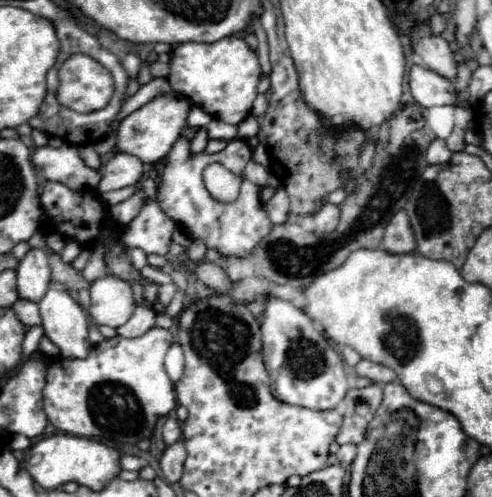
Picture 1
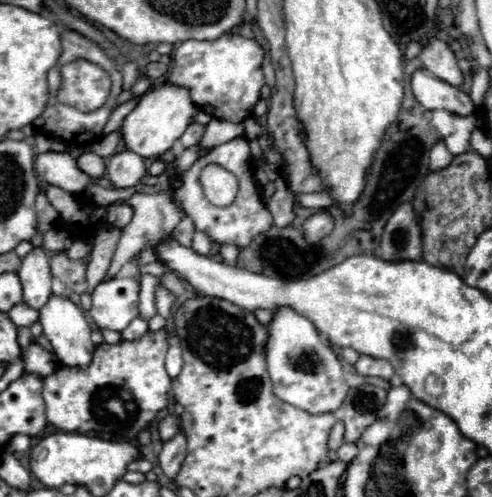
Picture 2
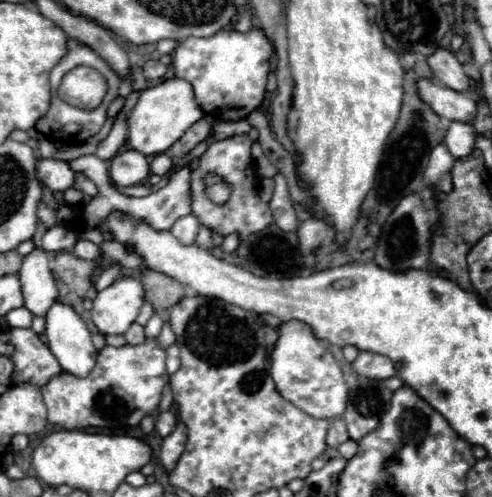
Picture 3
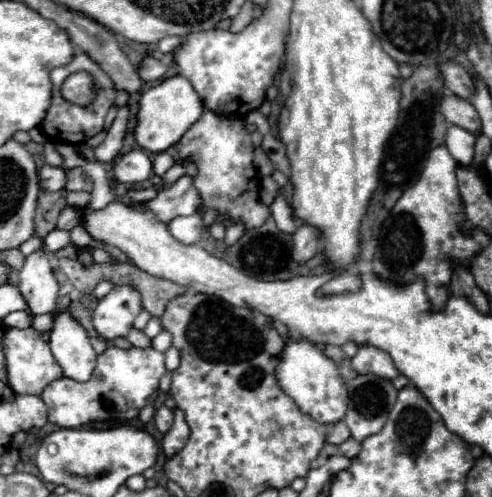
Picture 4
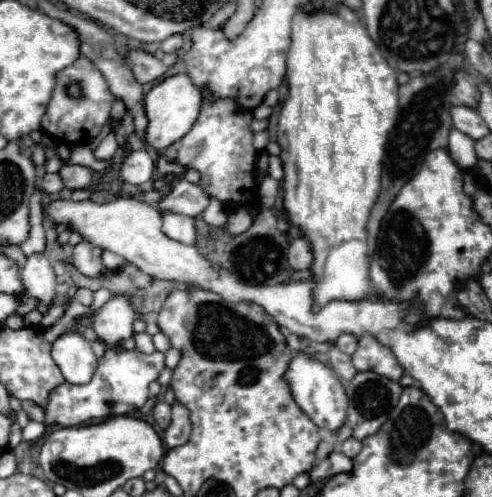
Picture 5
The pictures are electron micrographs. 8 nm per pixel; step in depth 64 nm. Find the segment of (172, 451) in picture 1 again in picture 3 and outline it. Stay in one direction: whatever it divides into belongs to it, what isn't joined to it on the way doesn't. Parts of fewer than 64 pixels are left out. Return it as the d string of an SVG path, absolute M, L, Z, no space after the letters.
M178 422L174 432L164 438L162 450L160 450L160 460L166 470L172 470L176 466L176 460L184 452L184 446L186 446L186 426Z

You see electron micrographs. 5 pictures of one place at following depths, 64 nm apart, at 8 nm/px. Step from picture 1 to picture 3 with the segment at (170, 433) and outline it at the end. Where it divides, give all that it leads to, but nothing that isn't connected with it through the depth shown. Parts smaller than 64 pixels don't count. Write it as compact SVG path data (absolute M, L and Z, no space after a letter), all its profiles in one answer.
M172 410L160 412L160 414L158 414L158 420L156 420L156 430L158 430L158 434L160 434L162 438L168 436L168 434L172 432L172 428L176 426L176 422L178 422L178 418L176 418L176 414L174 414Z

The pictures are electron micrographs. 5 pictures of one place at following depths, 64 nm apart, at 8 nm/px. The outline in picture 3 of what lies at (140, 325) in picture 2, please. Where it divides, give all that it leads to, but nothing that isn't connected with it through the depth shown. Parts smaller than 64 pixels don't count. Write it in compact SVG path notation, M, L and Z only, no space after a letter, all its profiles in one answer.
M132 324L124 336L126 336L126 342L128 342L128 344L142 344L142 342L146 340L144 328L142 328L140 324Z

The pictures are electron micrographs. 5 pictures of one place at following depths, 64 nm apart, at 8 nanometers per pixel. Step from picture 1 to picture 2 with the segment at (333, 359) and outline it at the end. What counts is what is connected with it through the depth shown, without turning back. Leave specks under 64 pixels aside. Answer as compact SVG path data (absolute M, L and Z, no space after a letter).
M292 308L274 310L274 320L268 324L268 344L266 344L266 362L268 372L274 382L274 394L310 414L328 414L336 412L348 392L344 382L344 372L334 350L322 340L314 324L304 316L292 312Z

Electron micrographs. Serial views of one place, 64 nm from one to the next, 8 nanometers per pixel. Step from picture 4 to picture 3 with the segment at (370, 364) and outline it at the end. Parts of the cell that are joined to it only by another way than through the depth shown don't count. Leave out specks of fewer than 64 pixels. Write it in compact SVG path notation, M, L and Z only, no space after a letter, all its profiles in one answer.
M360 352L358 358L352 362L352 368L360 376L378 378L378 380L386 380L386 378L392 378L396 374L388 356L380 356L380 354L374 354L374 352Z

